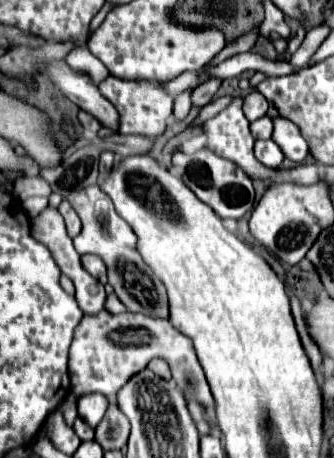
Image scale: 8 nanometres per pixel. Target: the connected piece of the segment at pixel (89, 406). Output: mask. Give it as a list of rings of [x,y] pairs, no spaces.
[[[88,394],[88,396],[80,396],[78,398],[78,414],[80,418],[90,424],[92,428],[96,428],[96,424],[100,424],[100,420],[104,418],[108,410],[108,400],[106,396],[100,394]]]

